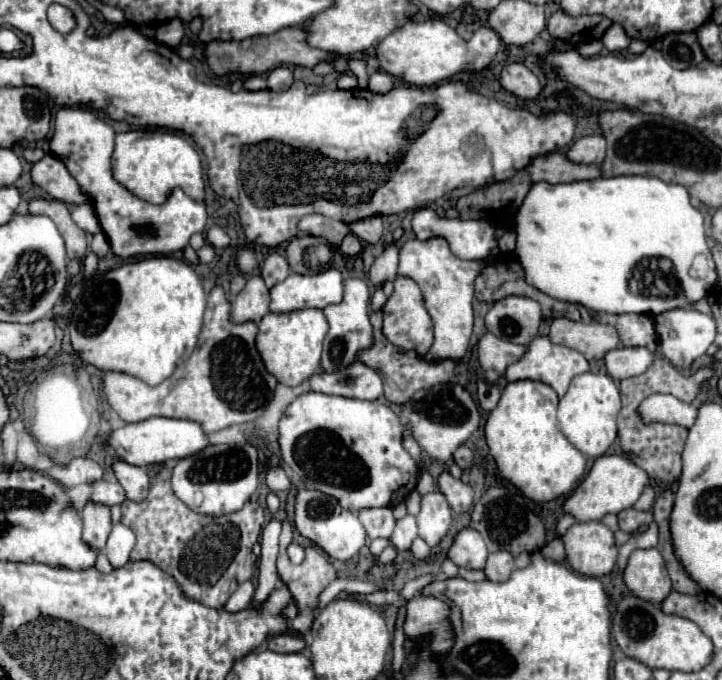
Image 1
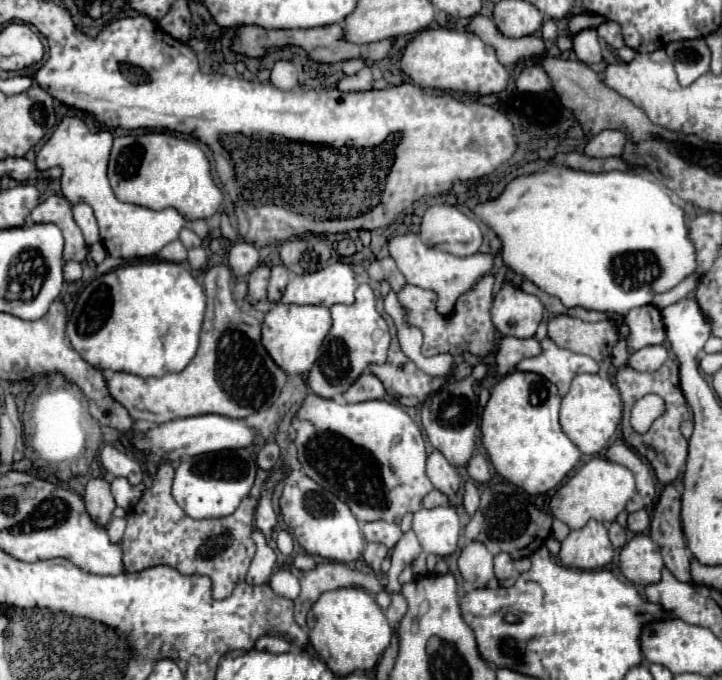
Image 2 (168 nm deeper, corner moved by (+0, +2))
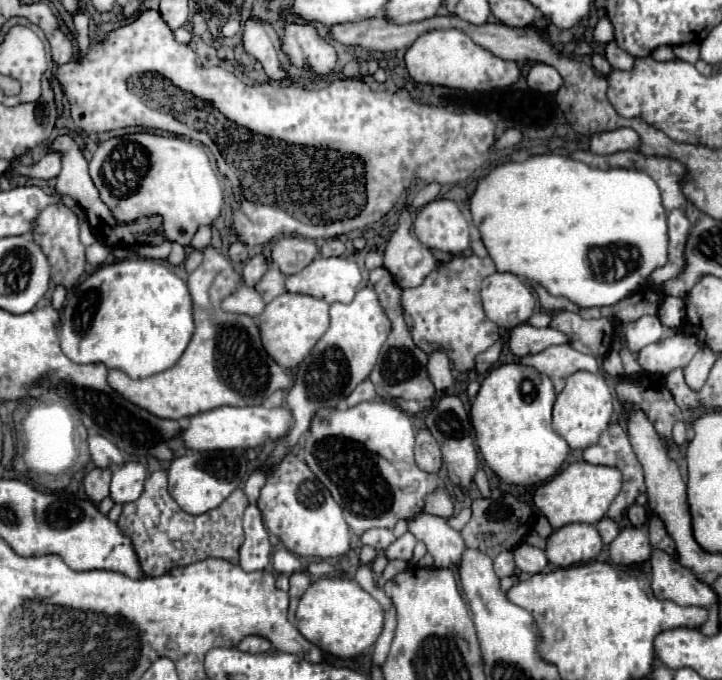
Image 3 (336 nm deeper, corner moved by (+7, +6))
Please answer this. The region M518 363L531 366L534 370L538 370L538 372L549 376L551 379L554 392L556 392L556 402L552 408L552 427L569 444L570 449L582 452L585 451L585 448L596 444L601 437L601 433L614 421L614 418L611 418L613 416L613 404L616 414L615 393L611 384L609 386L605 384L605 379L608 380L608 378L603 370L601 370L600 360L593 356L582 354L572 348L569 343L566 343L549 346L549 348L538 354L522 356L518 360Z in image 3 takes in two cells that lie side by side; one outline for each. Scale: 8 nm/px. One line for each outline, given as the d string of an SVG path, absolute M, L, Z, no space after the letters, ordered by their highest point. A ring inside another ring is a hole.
M569 343L549 346L538 354L522 356L518 363L531 366L549 376L556 395L563 390L571 374L580 371L595 373L601 370L600 360L578 352Z
M603 370L595 373L586 371L575 372L567 378L563 390L561 390L559 395L556 395L556 402L552 408L552 427L569 444L572 451L582 452L585 451L585 448L596 444L601 437L601 433L614 421L614 418L611 418L611 416L613 416L613 404L616 414L615 393L611 384L609 386L605 384L605 379L608 380Z

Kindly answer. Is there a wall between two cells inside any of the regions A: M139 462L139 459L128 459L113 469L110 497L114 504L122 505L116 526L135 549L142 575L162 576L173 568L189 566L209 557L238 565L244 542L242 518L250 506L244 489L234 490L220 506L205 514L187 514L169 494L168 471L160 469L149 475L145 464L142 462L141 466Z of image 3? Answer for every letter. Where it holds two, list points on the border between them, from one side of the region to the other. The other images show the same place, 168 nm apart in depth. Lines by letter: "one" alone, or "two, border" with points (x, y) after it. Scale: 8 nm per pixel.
A: two, border (148, 474), (138, 497), (122, 505)

